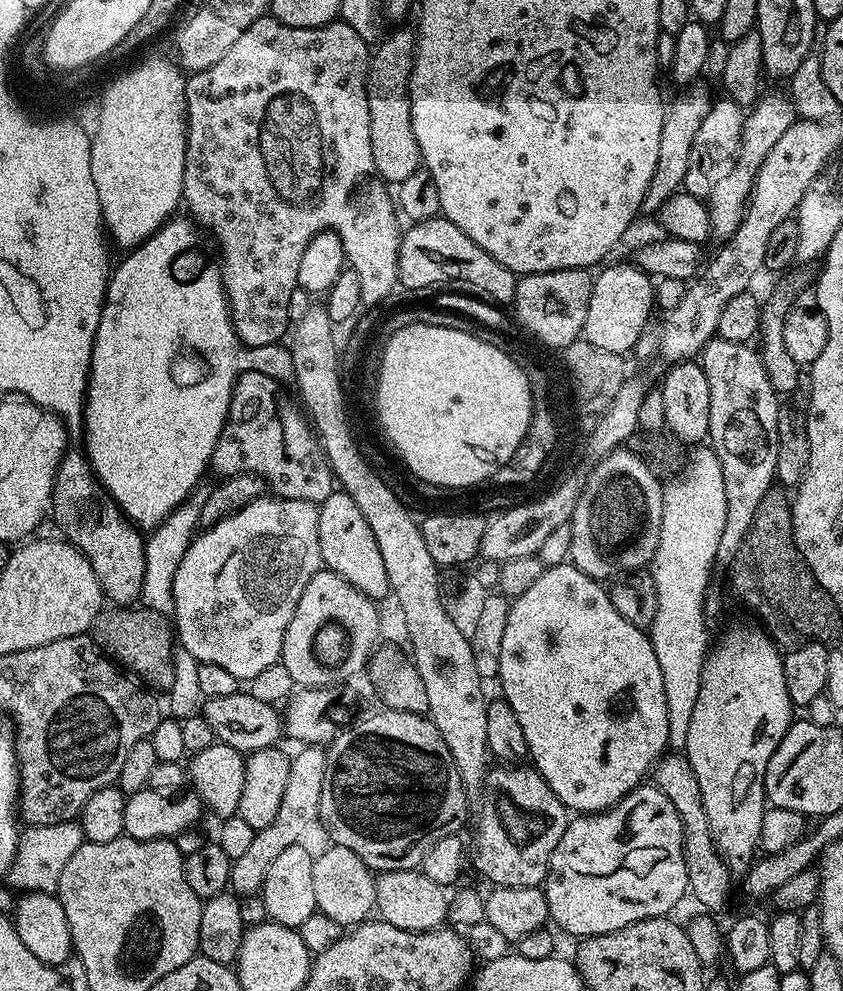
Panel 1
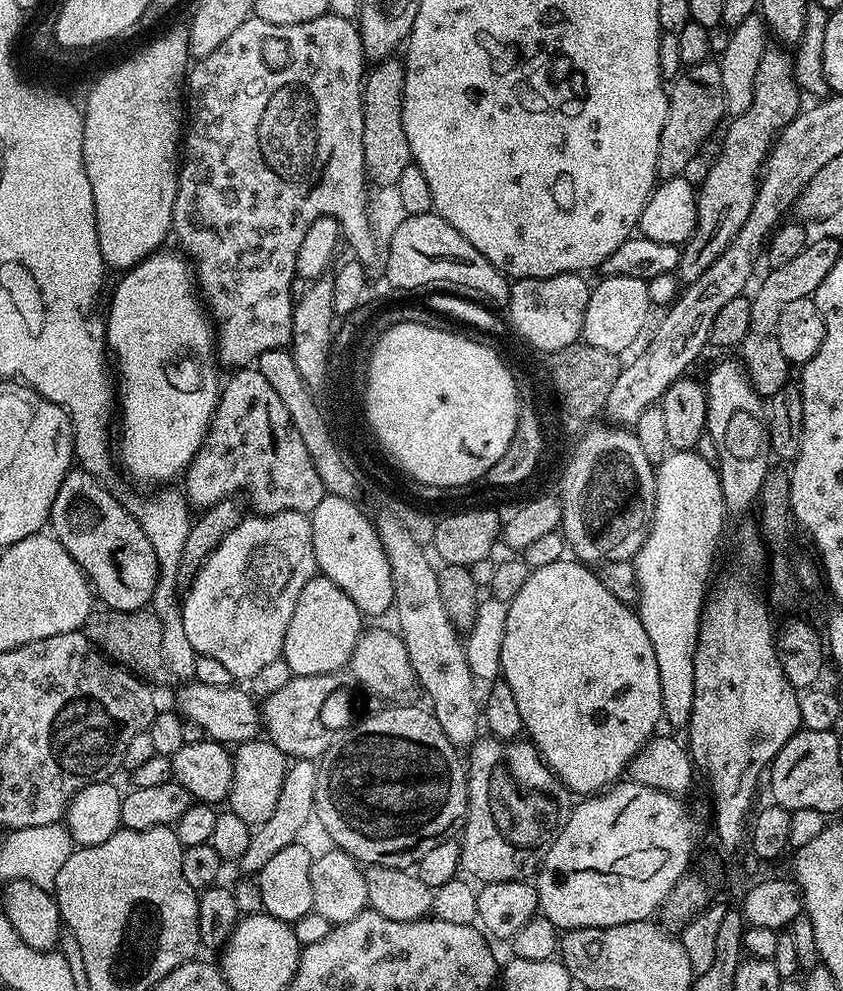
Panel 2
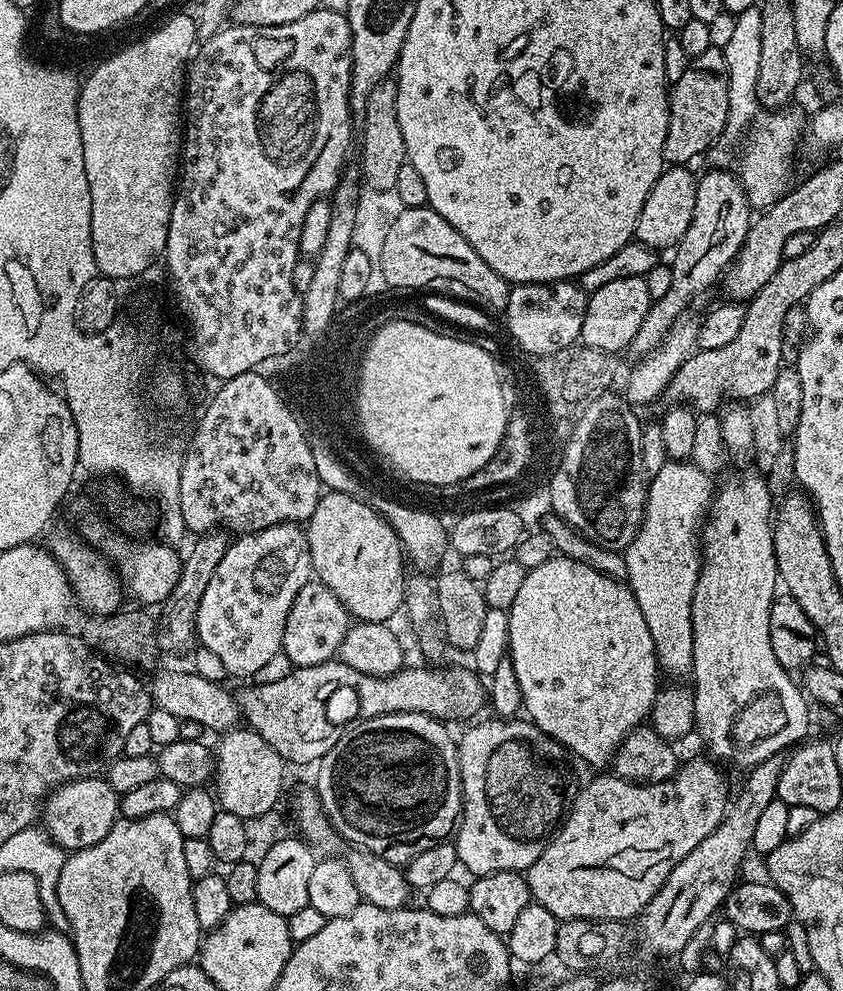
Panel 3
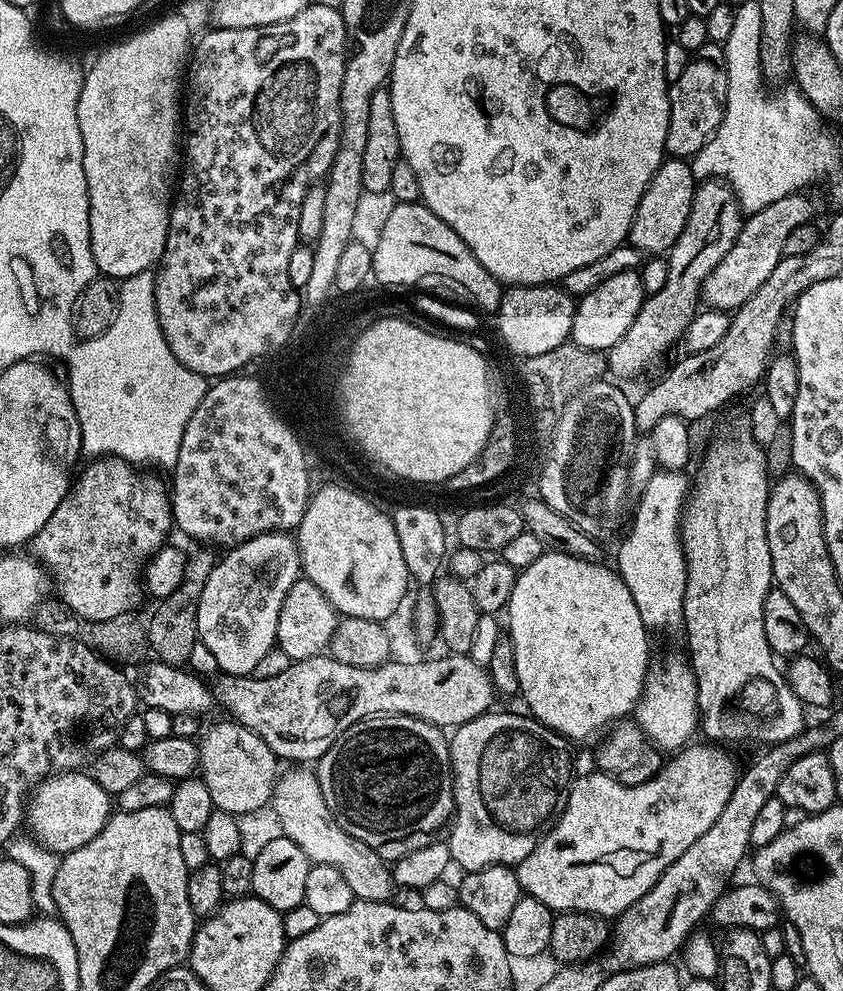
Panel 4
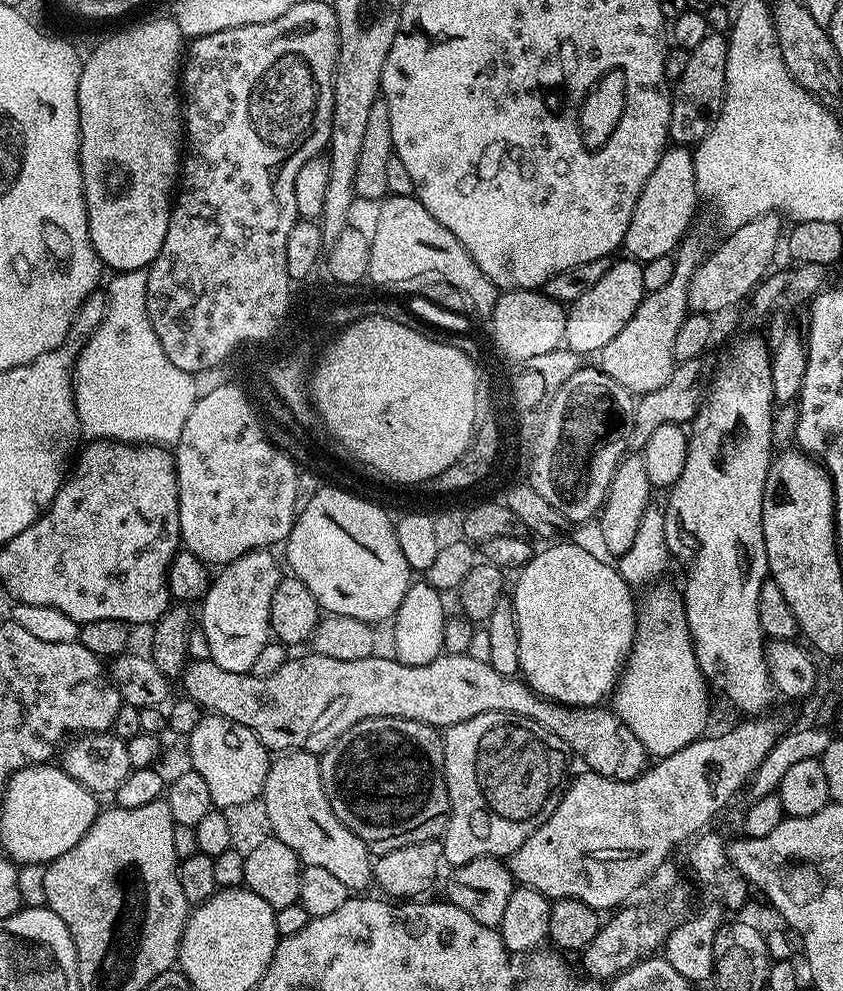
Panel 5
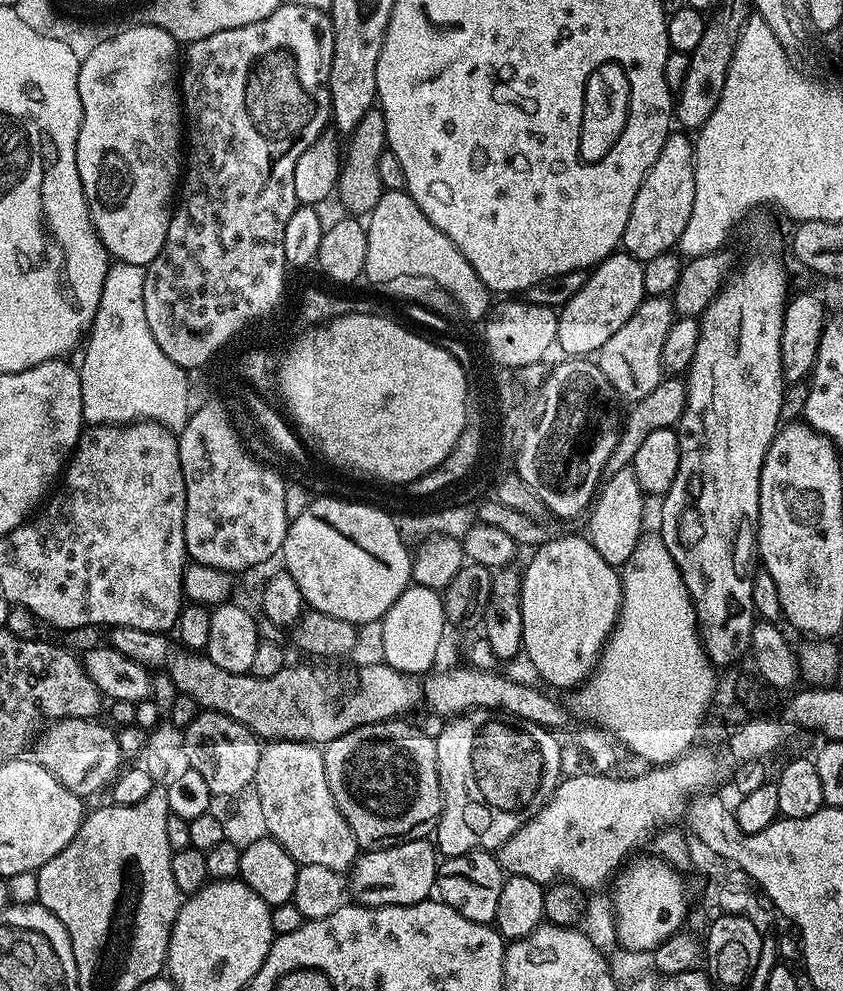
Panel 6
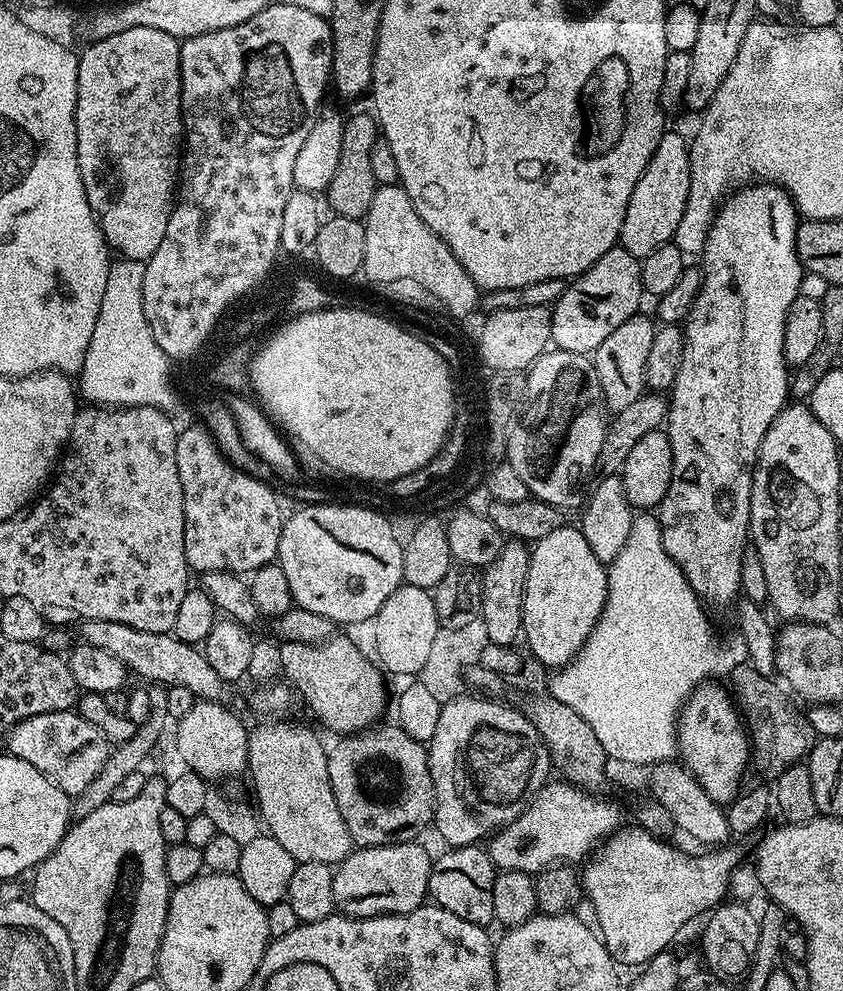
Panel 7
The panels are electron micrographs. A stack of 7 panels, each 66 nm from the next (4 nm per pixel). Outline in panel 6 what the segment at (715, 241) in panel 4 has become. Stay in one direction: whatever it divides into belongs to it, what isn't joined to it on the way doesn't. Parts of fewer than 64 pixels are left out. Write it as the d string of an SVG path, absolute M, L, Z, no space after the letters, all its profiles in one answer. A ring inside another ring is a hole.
M648 296L638 310L630 314L630 319L611 338L606 338L599 352L595 353L595 363L600 365L602 374L606 374L621 401L635 402L646 398L646 394L650 394L650 390L665 379L662 346L670 334L673 319L674 309L668 296Z

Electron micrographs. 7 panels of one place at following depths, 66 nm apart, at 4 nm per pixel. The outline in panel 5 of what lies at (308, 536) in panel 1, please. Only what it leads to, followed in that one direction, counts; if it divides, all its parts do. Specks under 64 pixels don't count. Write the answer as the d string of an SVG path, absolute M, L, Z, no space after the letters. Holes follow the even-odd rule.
M257 550L247 552L242 558L223 565L220 572L208 585L208 591L199 601L200 620L198 627L206 634L206 642L210 642L210 659L222 670L231 672L251 672L262 646L270 643L270 598L274 598L274 590L278 590L278 582L282 575L280 564L271 556L271 551Z

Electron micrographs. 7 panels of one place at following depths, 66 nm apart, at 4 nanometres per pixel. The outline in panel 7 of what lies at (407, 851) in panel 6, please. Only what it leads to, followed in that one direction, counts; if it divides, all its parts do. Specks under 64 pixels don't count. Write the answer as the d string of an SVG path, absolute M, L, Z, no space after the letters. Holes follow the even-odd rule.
M417 842L383 844L377 848L356 848L334 872L334 898L337 909L346 916L389 916L391 912L409 912L421 907L428 896L432 862Z

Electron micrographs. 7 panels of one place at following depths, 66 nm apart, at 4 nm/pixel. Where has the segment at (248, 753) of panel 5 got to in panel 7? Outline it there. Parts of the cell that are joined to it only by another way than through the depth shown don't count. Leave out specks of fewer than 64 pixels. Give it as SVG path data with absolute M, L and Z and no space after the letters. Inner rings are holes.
M197 700L196 704L175 725L175 755L184 759L185 769L198 773L209 782L219 776L236 776L248 766L249 729L224 705L214 700Z

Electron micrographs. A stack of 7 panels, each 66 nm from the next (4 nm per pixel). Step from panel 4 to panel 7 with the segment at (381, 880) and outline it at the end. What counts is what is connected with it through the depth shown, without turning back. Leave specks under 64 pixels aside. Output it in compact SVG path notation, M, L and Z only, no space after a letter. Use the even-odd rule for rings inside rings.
M264 722L261 728L252 728L248 733L248 766L247 775L252 775L252 788L256 791L255 807L258 809L259 818L267 835L273 836L283 848L296 859L297 864L306 862L322 862L329 866L338 866L354 850L350 830L346 830L346 822L342 822L342 810L338 810L338 802L334 802L334 790L330 786L330 770L328 769L328 753L325 745L320 745L320 740L308 728L300 724L280 724L284 722Z

